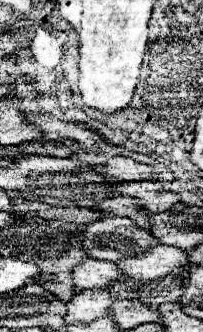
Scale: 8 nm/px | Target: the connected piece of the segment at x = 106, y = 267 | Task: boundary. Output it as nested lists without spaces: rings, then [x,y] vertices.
[[[85,260],[79,268],[73,272],[73,282],[77,290],[85,288],[105,288],[111,284],[111,280],[121,280],[123,272],[117,268],[117,264],[107,260]]]

